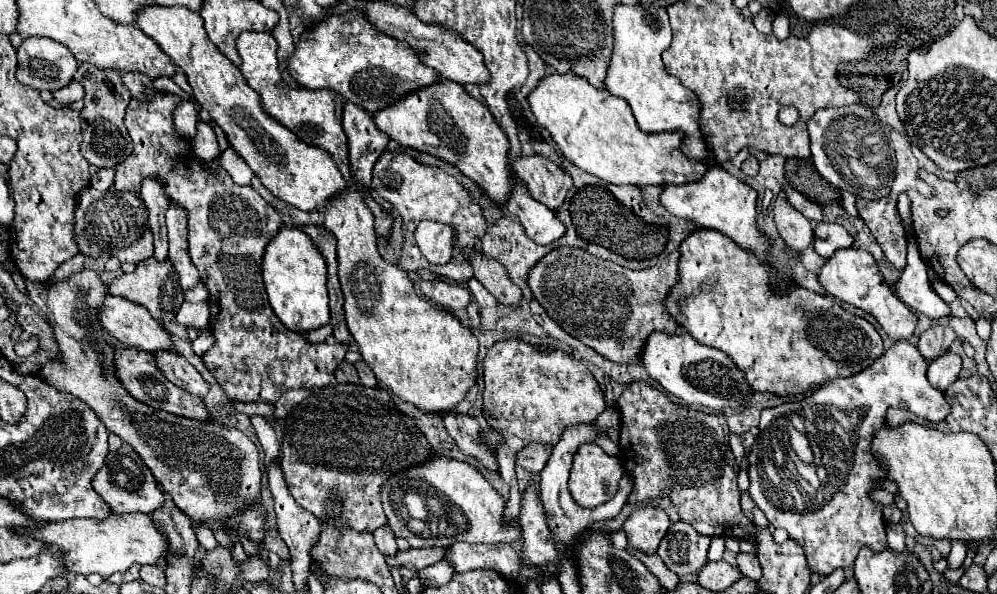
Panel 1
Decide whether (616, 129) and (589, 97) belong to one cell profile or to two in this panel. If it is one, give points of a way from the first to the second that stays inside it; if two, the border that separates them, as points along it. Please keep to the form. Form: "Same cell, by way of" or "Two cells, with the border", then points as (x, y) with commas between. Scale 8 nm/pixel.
Same cell, by way of (604, 112)

